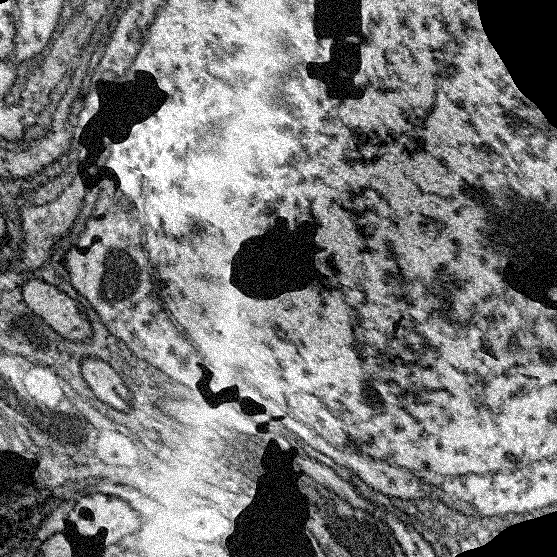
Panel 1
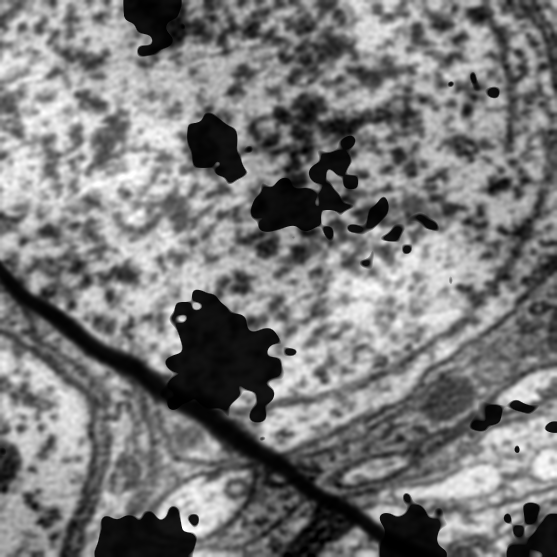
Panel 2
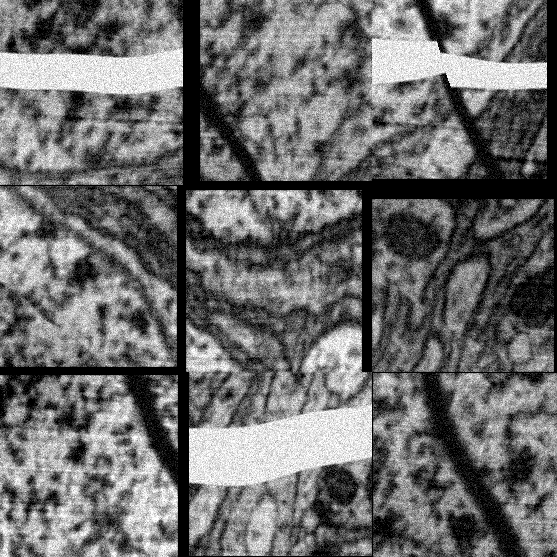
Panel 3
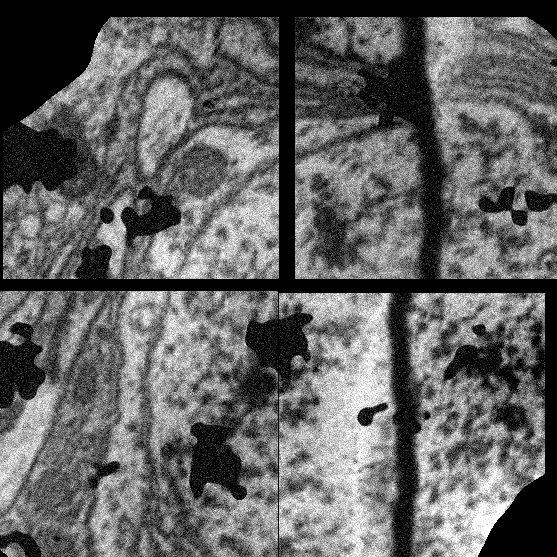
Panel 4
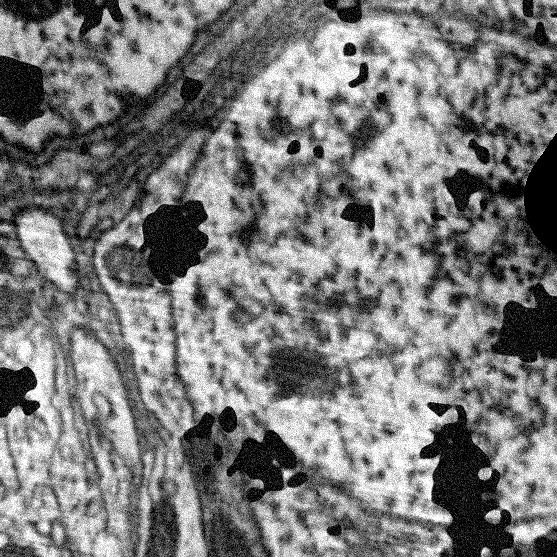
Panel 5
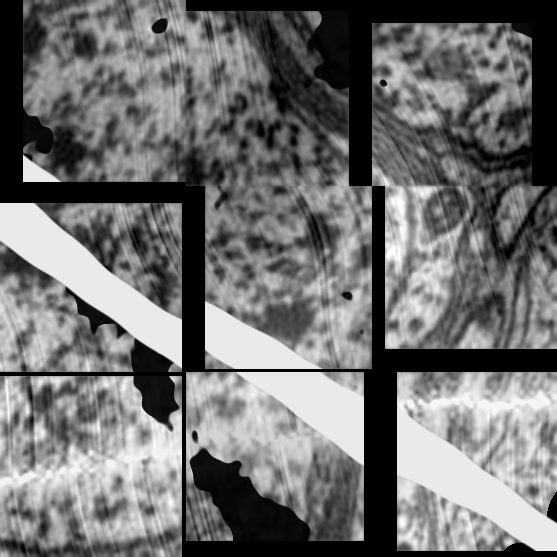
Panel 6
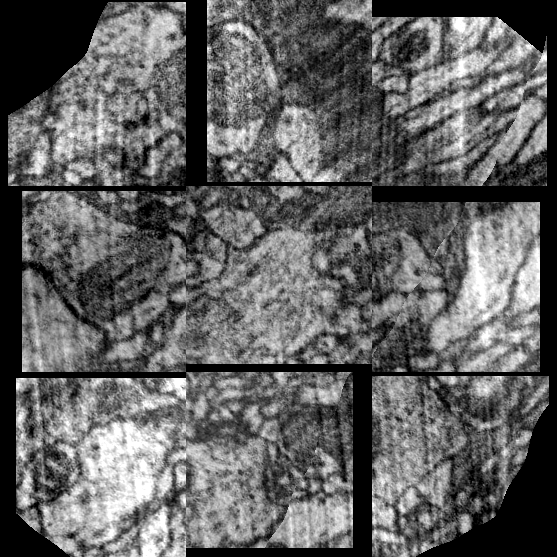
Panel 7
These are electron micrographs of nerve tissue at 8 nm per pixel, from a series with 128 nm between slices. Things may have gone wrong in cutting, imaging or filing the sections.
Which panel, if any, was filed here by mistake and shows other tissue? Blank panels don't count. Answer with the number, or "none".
7

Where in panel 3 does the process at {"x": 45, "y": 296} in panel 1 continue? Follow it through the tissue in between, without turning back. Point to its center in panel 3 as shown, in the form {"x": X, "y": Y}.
{"x": 465, "y": 287}

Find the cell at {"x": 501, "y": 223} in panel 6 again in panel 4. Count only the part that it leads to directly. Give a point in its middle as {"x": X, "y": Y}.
{"x": 167, "y": 104}

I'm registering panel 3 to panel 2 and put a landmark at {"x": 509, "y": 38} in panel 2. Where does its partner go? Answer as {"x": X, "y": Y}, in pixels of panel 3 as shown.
{"x": 9, "y": 178}

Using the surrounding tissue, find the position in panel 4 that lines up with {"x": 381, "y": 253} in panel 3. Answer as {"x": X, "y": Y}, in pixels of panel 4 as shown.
{"x": 209, "y": 193}

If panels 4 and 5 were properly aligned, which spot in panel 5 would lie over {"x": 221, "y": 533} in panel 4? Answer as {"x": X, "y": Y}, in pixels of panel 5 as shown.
{"x": 402, "y": 500}

